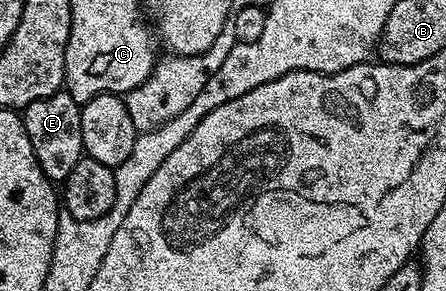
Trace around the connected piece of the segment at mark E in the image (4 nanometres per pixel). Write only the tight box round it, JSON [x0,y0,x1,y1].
[22,91,85,183]

